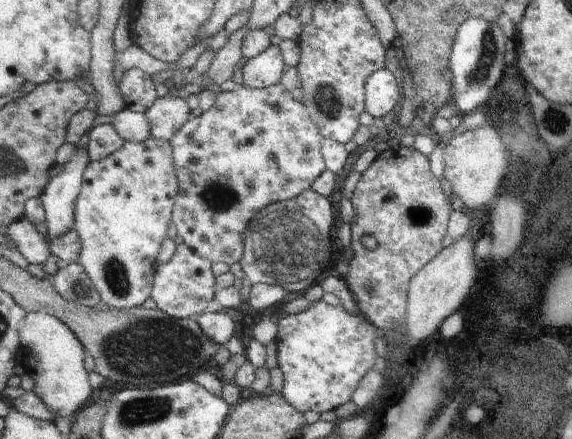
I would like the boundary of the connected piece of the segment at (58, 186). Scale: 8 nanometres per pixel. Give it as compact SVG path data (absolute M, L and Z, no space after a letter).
M86 146L77 149L63 171L51 178L40 197L46 211L47 243L75 229L75 203L81 195L83 176L90 162Z

